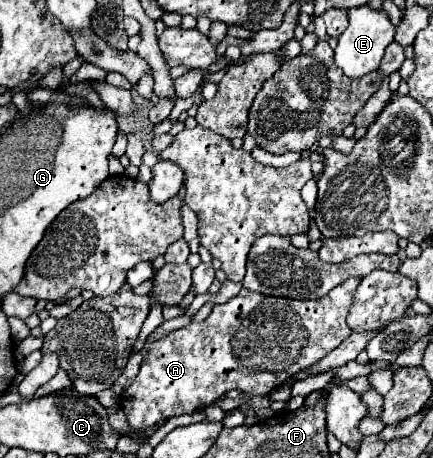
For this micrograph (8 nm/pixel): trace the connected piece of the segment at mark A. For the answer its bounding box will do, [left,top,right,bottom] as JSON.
[120,278,360,430]

